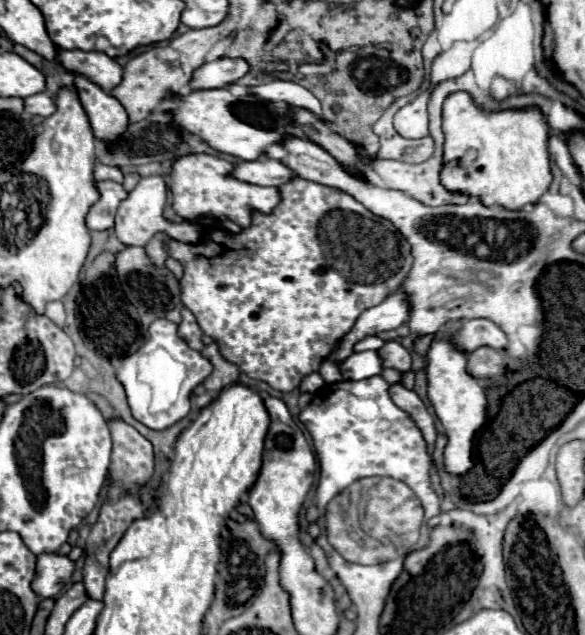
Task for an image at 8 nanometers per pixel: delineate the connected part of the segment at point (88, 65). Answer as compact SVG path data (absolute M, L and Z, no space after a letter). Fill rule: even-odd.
M58 48L58 60L56 60L66 72L86 76L90 82L98 84L102 90L110 92L116 88L122 80L122 66L106 56L104 52L84 52L84 50L64 50Z

